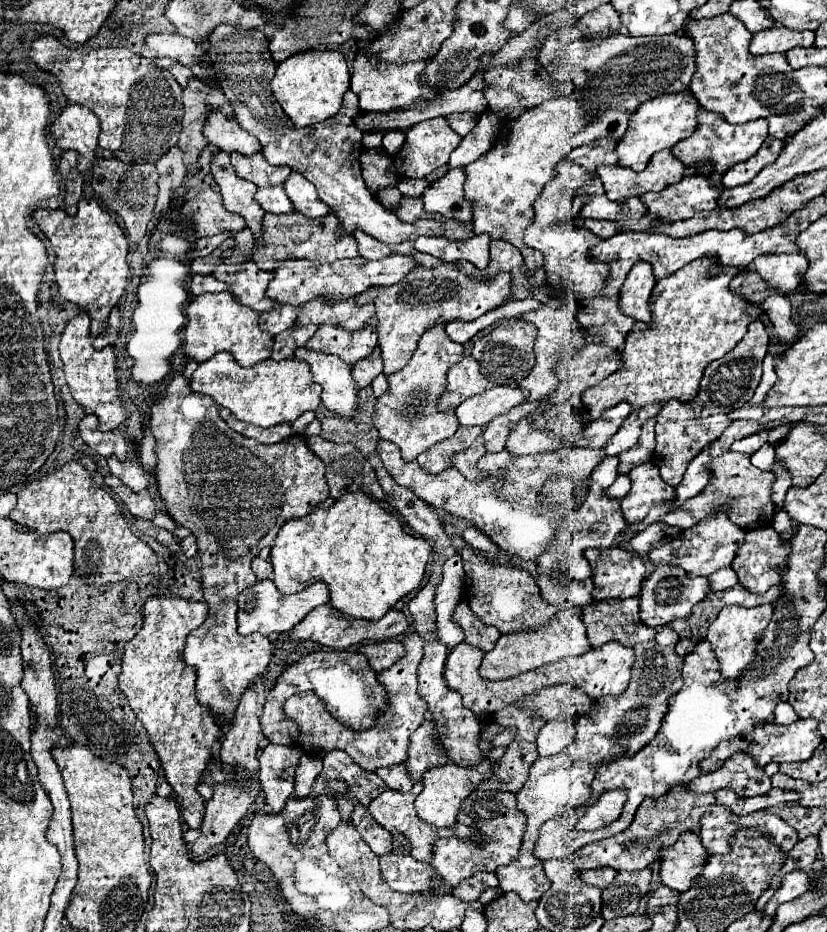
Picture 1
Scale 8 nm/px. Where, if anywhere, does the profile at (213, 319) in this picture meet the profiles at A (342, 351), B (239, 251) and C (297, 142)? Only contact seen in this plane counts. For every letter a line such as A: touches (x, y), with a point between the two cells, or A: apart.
A: apart
B: apart
C: apart

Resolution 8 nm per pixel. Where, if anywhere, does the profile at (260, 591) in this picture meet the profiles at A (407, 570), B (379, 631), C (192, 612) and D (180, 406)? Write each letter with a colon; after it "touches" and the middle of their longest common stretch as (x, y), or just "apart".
A: touches (303, 588)
B: touches (305, 616)
C: apart
D: touches (237, 624)

